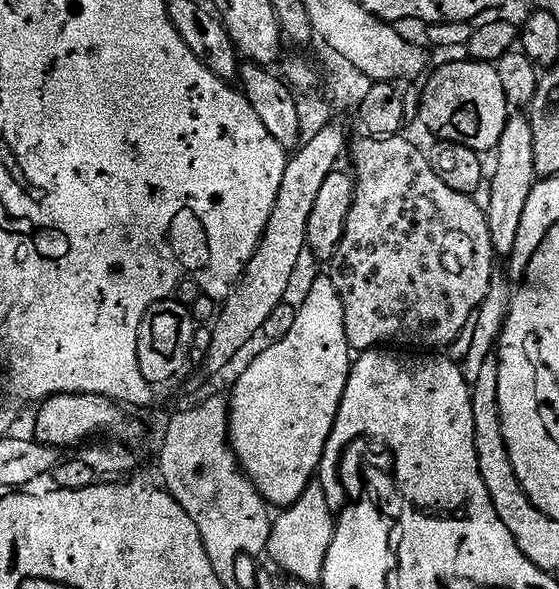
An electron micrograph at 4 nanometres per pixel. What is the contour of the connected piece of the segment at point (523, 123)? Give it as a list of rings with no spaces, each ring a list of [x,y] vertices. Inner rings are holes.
[[[511,115],[502,132],[502,140],[495,151],[496,171],[491,171],[490,186],[492,191],[488,194],[488,206],[486,202],[486,213],[488,215],[488,227],[492,237],[492,248],[497,255],[509,256],[514,252],[514,240],[518,237],[518,224],[522,224],[522,211],[526,208],[526,200],[530,200],[530,192],[533,190],[538,179],[534,168],[534,136],[531,121],[524,115]]]

